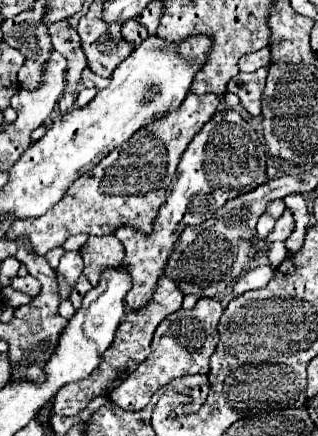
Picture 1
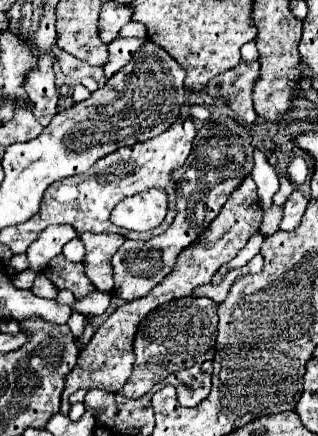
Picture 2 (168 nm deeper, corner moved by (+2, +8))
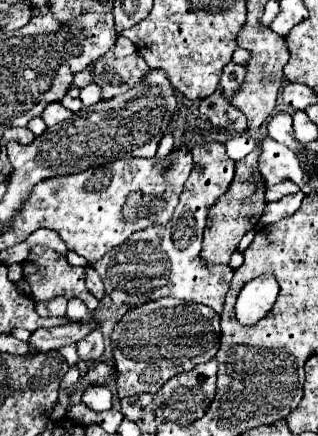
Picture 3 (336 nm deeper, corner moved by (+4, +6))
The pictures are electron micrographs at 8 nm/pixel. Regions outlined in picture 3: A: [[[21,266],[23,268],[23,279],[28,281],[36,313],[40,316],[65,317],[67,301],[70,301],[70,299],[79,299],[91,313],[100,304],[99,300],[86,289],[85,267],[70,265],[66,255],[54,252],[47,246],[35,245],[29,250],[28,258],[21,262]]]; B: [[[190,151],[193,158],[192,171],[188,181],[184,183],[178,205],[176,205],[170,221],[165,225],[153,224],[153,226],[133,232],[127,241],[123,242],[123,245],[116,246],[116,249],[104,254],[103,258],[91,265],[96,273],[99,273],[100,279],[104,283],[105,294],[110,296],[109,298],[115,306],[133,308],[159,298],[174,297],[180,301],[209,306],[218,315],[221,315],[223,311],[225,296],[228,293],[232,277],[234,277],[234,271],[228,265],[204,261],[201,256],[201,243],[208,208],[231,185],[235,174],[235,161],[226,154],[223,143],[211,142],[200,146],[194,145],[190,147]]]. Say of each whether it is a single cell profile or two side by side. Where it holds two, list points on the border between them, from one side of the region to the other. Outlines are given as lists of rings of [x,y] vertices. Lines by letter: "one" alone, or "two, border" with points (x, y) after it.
A: two, border (67, 300), (63, 296), (57, 296), (35, 303)
B: one

